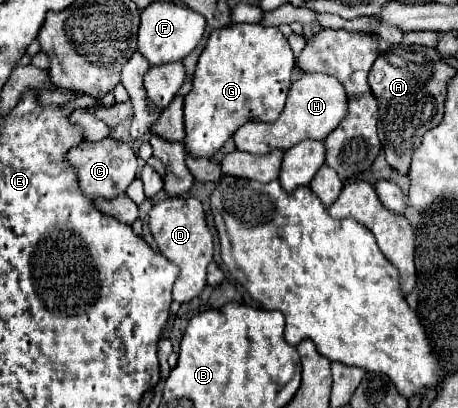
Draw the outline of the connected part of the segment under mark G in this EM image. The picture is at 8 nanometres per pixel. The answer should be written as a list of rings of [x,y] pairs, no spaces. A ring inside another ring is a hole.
[[[233,23],[217,31],[211,31],[207,45],[197,61],[193,89],[185,95],[185,139],[183,145],[187,153],[195,159],[211,159],[223,143],[247,121],[275,121],[285,105],[287,91],[291,87],[291,71],[295,67],[295,57],[287,43],[287,37],[279,27],[263,27],[261,23]]]

